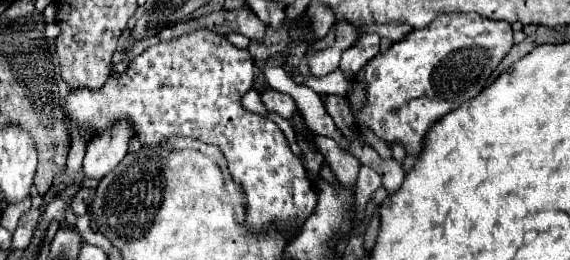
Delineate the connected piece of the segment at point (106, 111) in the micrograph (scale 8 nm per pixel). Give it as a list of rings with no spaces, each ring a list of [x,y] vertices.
[[[197,30],[177,40],[151,46],[127,66],[125,74],[119,78],[109,76],[101,90],[73,90],[67,98],[67,112],[73,118],[69,120],[69,126],[93,126],[93,132],[97,132],[115,120],[127,118],[135,126],[135,138],[139,138],[145,146],[159,144],[171,136],[191,136],[207,144],[215,144],[223,150],[233,180],[245,190],[247,228],[257,232],[267,230],[269,224],[277,224],[279,232],[287,230],[295,236],[301,232],[305,218],[309,218],[309,214],[315,210],[317,194],[299,156],[293,154],[279,126],[269,118],[253,114],[241,106],[241,96],[251,88],[251,84],[253,60],[249,52],[233,46],[227,38],[215,32]]]

